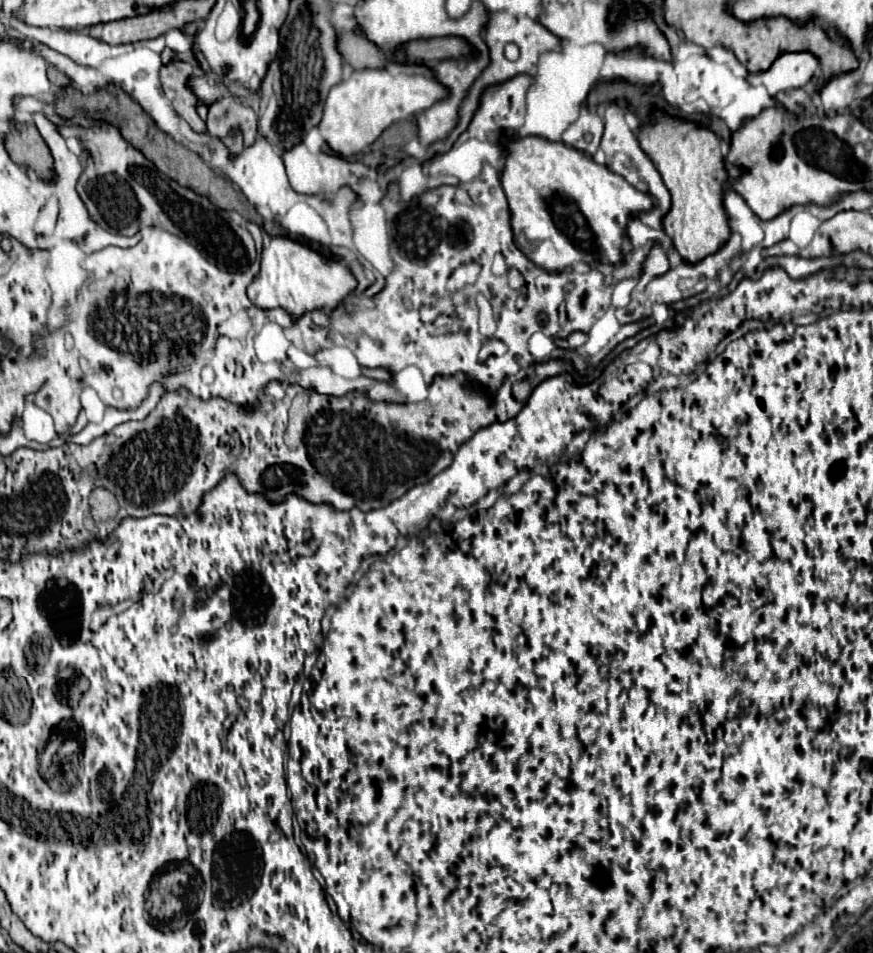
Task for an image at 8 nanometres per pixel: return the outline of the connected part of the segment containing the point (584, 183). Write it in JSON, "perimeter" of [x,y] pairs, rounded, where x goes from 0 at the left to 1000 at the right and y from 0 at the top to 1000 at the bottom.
{"perimeter":[[[574,141],[574,153],[581,157],[574,195],[581,201],[588,254],[608,275],[629,285],[640,285],[659,275],[704,277],[711,273],[711,256],[721,229],[748,216],[748,210],[739,201],[725,197],[714,185],[700,180],[695,174],[679,170],[670,159],[645,149],[631,149],[617,143],[592,145]]]}

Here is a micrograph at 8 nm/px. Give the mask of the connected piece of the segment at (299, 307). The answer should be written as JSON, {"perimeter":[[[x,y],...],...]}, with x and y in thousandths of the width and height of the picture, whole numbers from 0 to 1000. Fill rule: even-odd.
{"perimeter":[[[313,248],[299,262],[299,285],[285,298],[283,311],[297,323],[324,323],[336,334],[365,323],[384,323],[409,300],[404,288],[388,273],[370,271],[361,262],[326,248]]]}

